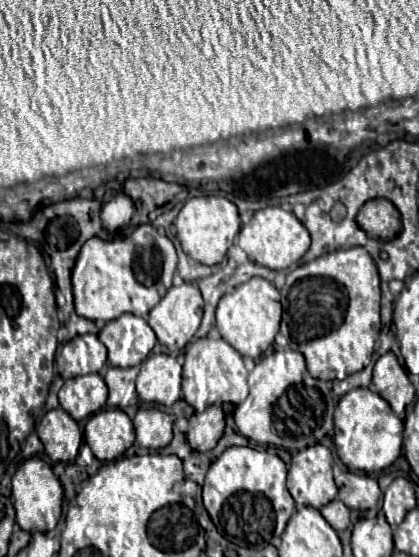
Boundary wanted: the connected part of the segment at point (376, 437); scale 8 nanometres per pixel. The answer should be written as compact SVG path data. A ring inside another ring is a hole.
M363 387L351 389L335 409L333 443L337 455L351 471L375 473L389 467L401 455L403 421L379 393Z

